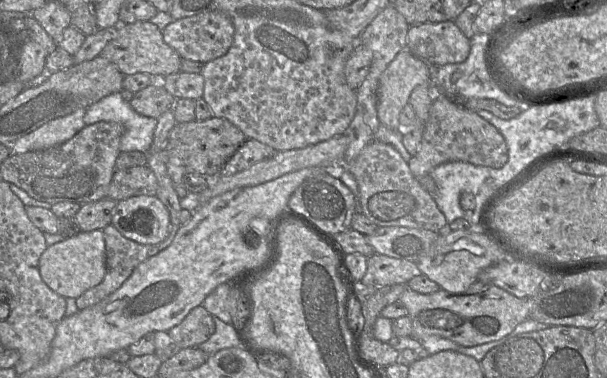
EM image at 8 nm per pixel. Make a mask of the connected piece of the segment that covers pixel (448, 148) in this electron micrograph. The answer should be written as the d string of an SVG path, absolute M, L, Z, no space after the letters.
M435 94L418 152L408 166L417 179L430 174L437 166L461 161L475 166L499 169L508 161L508 149L502 134L475 111L467 110L443 94Z

